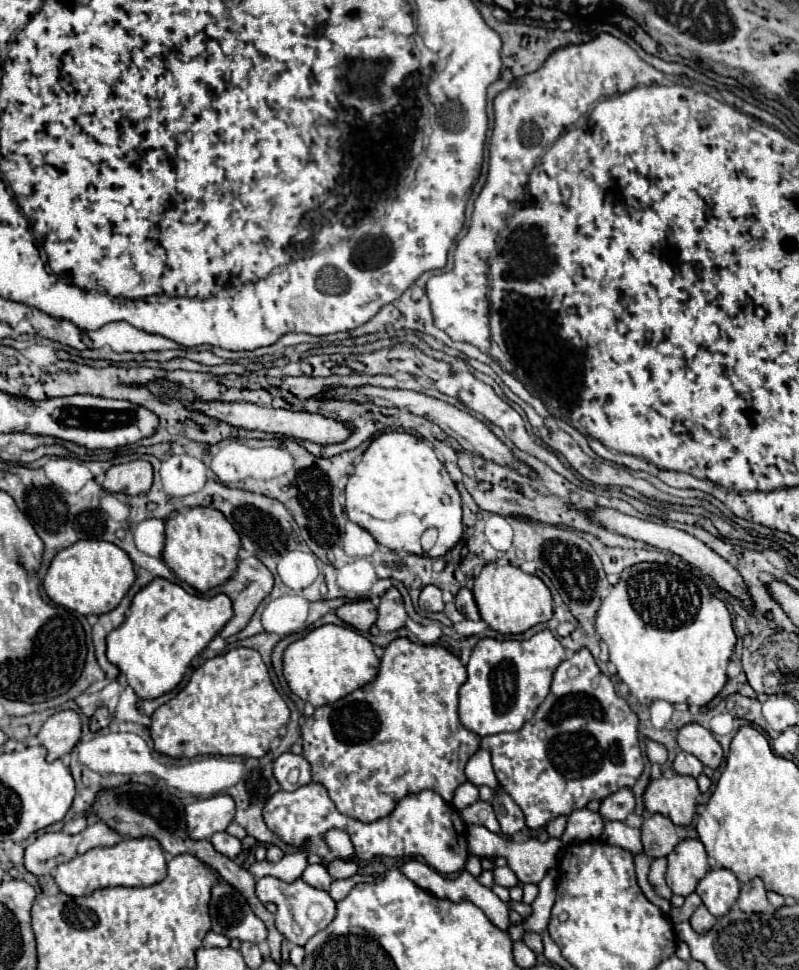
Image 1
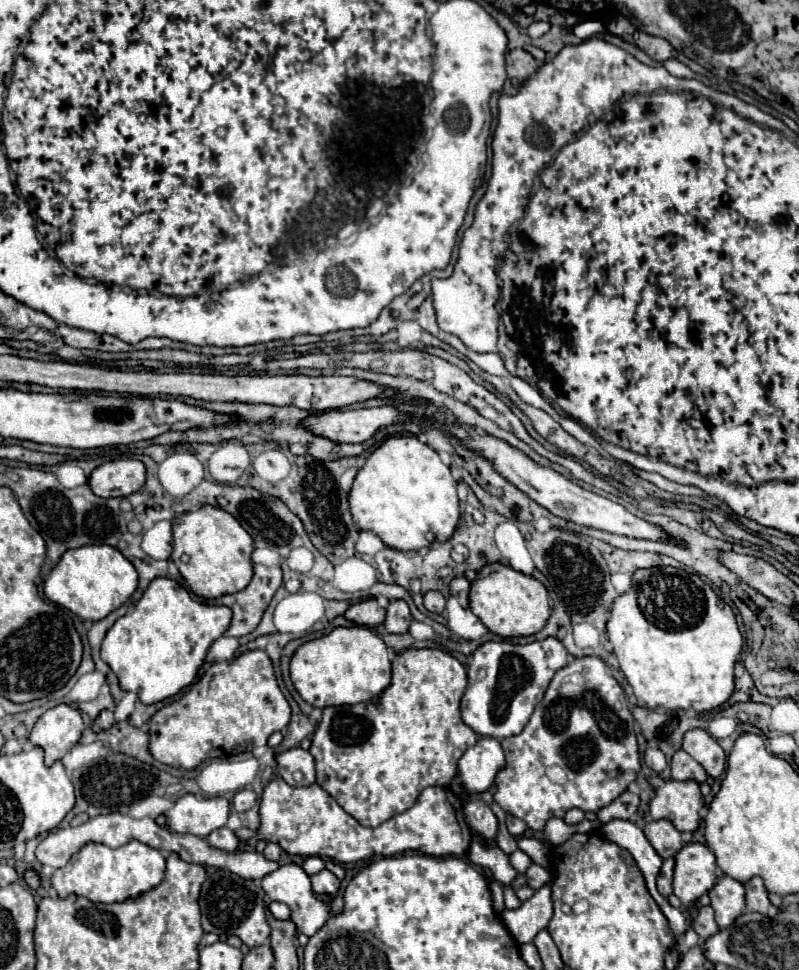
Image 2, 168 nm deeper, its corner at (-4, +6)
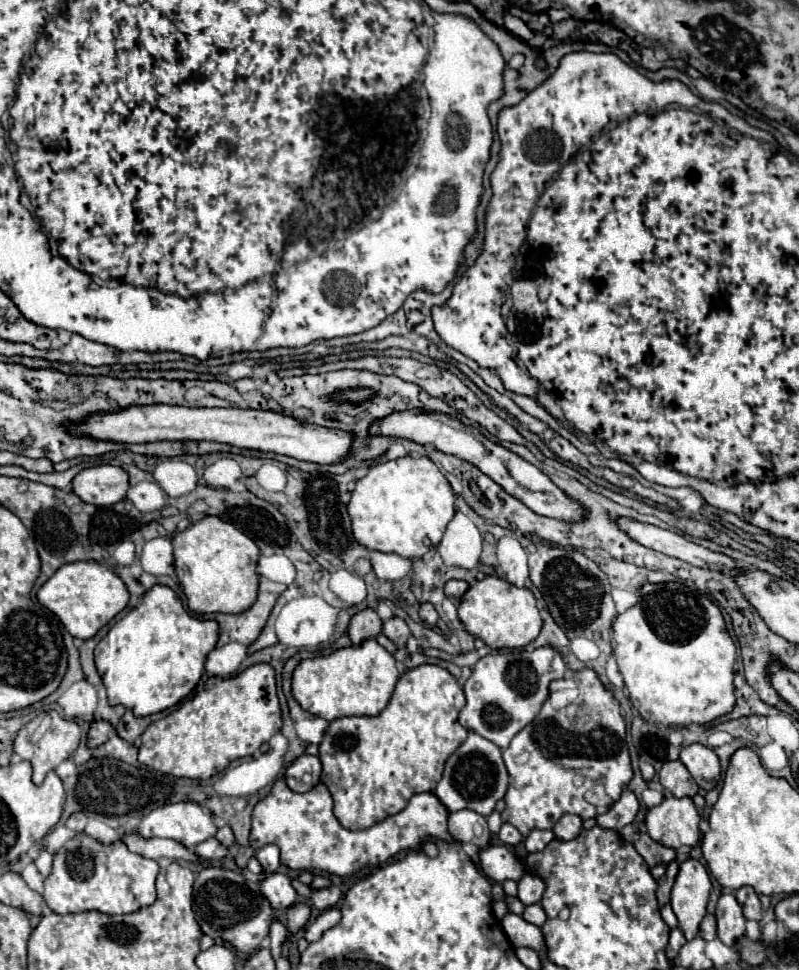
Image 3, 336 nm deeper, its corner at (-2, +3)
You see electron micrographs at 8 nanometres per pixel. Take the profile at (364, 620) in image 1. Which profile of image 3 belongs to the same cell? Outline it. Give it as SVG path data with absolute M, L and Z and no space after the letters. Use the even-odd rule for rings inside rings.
M370 607L358 611L350 619L350 625L348 625L348 635L350 635L350 639L352 639L354 645L362 643L364 639L376 637L380 631L382 631L382 619Z

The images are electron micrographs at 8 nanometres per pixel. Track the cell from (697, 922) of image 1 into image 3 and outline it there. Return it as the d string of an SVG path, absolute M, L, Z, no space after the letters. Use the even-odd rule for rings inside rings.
M706 915L700 923L700 937L706 941L712 941L716 937L716 917L714 915Z

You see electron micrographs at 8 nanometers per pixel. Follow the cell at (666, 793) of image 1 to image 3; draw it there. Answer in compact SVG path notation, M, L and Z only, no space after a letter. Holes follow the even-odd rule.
M666 795L664 801L652 807L646 815L648 835L658 839L666 847L682 847L696 845L700 841L700 815L690 797L674 797Z

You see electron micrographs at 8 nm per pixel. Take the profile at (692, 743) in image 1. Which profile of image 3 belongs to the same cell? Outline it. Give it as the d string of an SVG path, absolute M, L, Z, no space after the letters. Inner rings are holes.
M692 743L692 745L682 747L680 761L692 773L696 783L706 791L716 787L716 783L722 777L722 767L720 767L718 755L702 743Z

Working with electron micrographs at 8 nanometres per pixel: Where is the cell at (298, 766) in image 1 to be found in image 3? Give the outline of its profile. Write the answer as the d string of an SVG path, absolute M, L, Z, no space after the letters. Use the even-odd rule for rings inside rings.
M300 755L288 765L284 779L292 791L308 791L307 786L313 787L314 783L316 785L320 782L320 759L312 755Z

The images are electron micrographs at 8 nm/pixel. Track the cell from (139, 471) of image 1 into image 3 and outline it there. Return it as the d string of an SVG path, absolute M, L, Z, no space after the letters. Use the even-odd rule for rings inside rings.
M98 465L80 471L74 481L74 493L84 501L100 507L110 507L126 499L128 473L116 465Z

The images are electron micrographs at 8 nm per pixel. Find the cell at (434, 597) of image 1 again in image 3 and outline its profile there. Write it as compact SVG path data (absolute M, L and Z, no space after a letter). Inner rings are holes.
M422 603L422 607L420 607L420 619L422 619L424 623L428 623L428 625L436 625L436 621L438 621L438 611L434 609L432 603Z

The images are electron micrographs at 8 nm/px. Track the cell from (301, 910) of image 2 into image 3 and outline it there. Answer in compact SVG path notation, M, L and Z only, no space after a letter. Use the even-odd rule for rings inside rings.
M272 873L260 883L262 895L270 901L274 909L288 909L296 901L296 889L290 883L290 877L284 873Z

